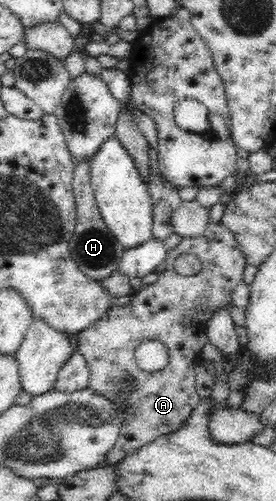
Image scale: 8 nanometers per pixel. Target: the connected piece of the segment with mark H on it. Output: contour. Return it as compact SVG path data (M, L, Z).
M86 157L80 159L73 171L73 194L77 206L77 225L69 243L70 255L76 260L83 273L86 273L86 275L97 281L102 281L106 277L110 277L115 270L118 270L126 247L114 236L114 232L110 231L101 215L99 206L97 205L96 194L91 185L90 173L89 159Z

